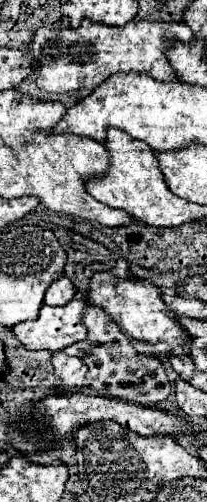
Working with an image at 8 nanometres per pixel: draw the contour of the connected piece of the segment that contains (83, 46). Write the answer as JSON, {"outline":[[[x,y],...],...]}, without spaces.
{"outline":[[[84,19],[78,29],[72,29],[70,25],[64,29],[56,29],[56,23],[36,29],[32,41],[28,43],[28,53],[32,59],[38,59],[38,87],[50,93],[68,93],[82,87],[96,87],[114,73],[128,71],[146,71],[158,81],[176,81],[174,71],[162,51],[164,45],[172,43],[174,39],[190,43],[190,27],[184,23],[144,19],[132,19],[124,27],[108,27]]]}

